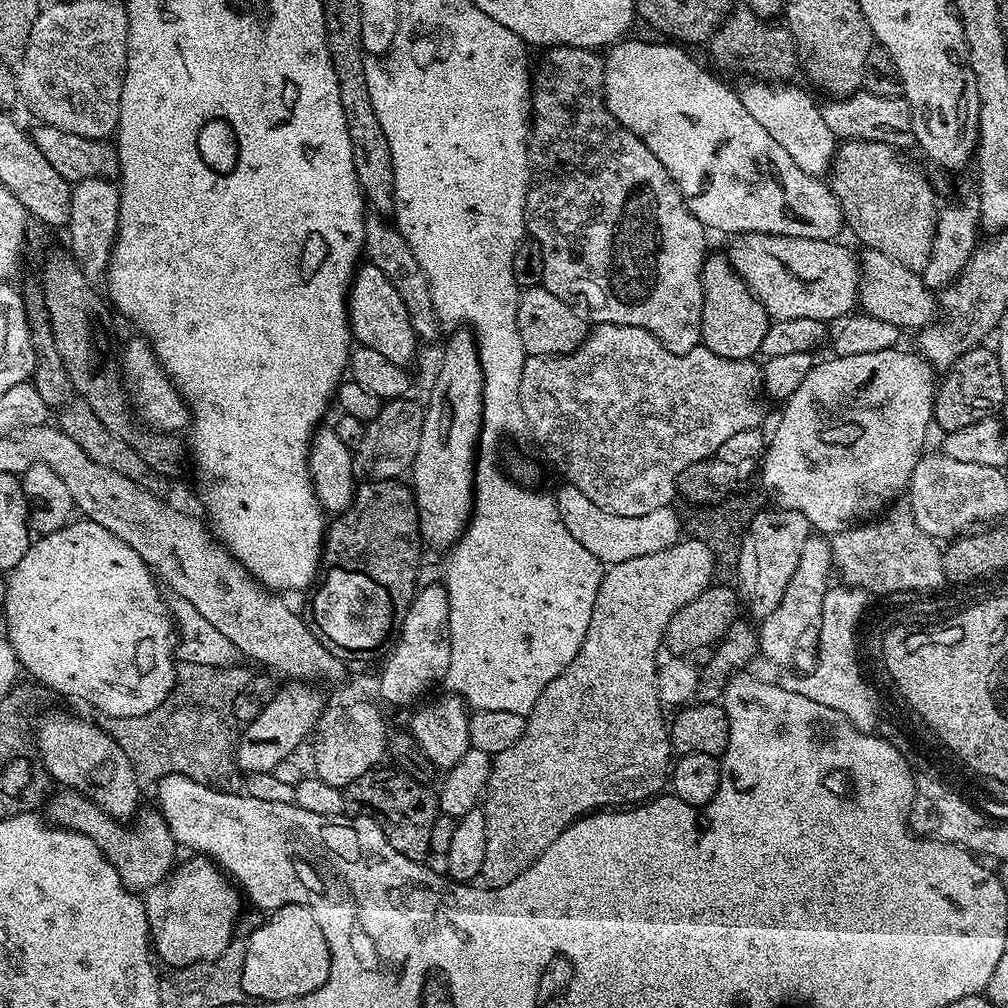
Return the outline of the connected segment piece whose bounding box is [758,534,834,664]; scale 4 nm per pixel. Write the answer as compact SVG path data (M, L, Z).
M810 534L806 538L806 546L802 546L802 554L798 554L798 566L786 585L782 602L778 602L778 610L774 610L774 614L770 614L760 624L758 635L761 657L765 656L772 664L788 664L798 655L800 637L817 627L822 602L830 589L828 575L833 575L833 572L831 543L823 535Z

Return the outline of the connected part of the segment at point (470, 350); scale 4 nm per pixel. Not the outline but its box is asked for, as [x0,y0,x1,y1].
[410,330,484,549]

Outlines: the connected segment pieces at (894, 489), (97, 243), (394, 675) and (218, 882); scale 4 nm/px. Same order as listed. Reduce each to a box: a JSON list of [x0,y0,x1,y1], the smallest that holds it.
[[767,347,938,534],[66,178,120,278],[380,583,450,704],[143,854,242,968]]

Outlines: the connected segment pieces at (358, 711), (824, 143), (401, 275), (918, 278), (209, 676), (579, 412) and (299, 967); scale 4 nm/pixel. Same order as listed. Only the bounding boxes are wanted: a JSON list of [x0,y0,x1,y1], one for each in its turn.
[[312,700,388,790],[738,78,838,177],[364,214,442,341],[858,248,937,330],[82,654,254,792],[518,324,764,516],[242,904,330,998]]

